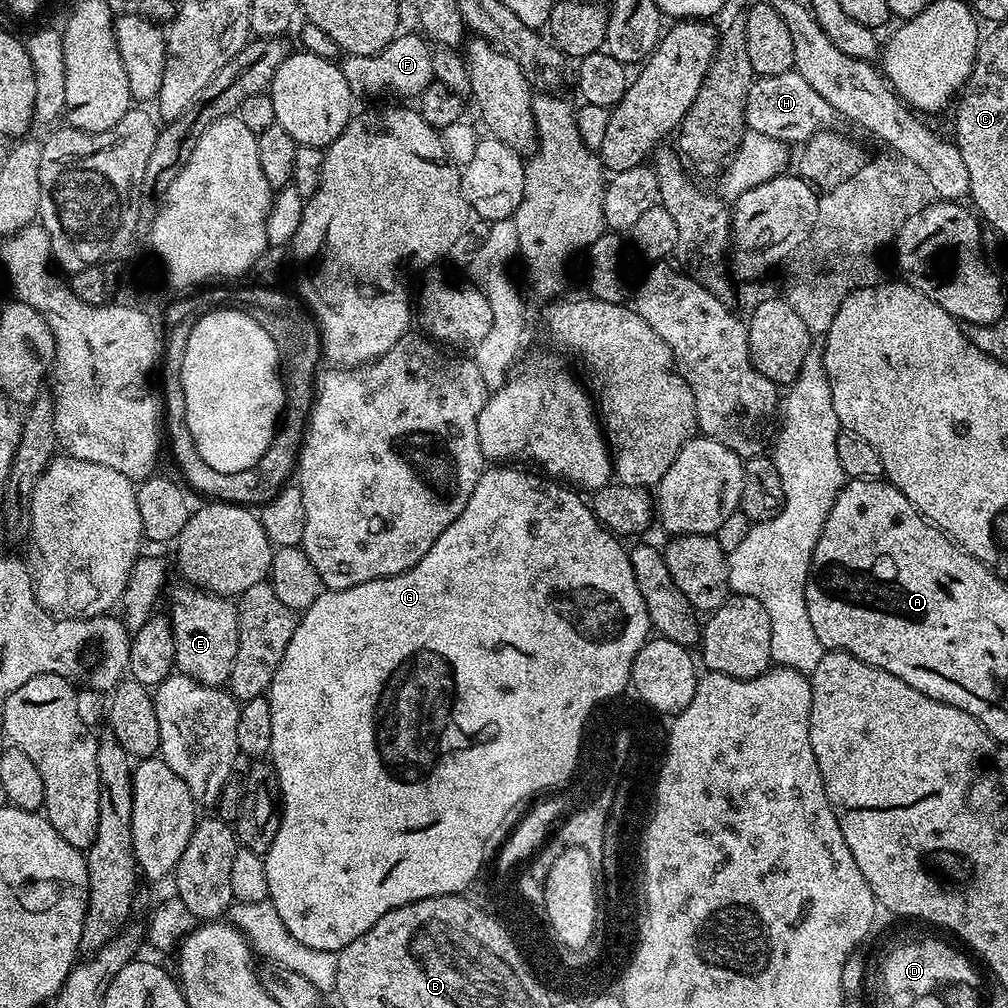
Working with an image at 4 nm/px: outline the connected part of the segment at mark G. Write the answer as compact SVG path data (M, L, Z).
M492 466L481 471L473 483L472 493L462 510L462 514L458 514L458 518L454 518L454 522L450 522L450 526L446 526L446 530L442 530L442 534L438 534L438 542L434 542L434 546L430 546L430 550L426 550L424 557L410 570L386 578L362 582L358 586L350 586L346 590L321 591L320 597L309 608L305 608L296 621L294 638L290 638L290 646L286 646L286 654L282 654L282 662L278 666L272 684L266 693L270 706L270 723L274 733L274 738L270 738L270 746L272 747L270 761L272 760L273 766L276 767L274 779L278 785L280 825L278 826L278 834L274 834L274 842L270 842L270 850L263 853L263 858L266 866L268 899L272 901L274 910L278 910L278 918L282 918L286 930L290 930L290 934L294 934L294 938L298 938L298 942L302 942L304 946L310 946L312 950L338 954L343 948L350 946L350 942L354 942L354 938L366 934L366 930L370 930L370 926L374 926L374 922L378 922L378 918L382 918L382 914L394 910L398 906L406 906L410 902L431 896L455 896L471 889L474 882L468 876L471 876L475 881L478 870L485 867L484 851L488 848L488 839L503 826L504 819L508 815L513 815L517 811L521 796L532 794L539 797L546 790L548 783L564 780L566 772L571 769L573 742L580 729L582 714L592 701L596 701L608 693L629 687L634 658L640 647L650 639L652 623L648 617L646 602L642 602L642 594L638 594L638 582L634 582L634 570L628 561L628 552L620 545L623 543L601 524L596 515L592 513L591 507L586 503L585 497L584 500L580 497L583 495L579 491L573 490L555 479L545 478L535 471L532 471L533 473L523 472L520 468L523 467Z

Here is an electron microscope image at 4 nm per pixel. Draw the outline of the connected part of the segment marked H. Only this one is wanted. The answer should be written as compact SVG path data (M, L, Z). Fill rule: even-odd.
M795 70L786 74L757 77L749 90L744 112L749 131L766 134L785 144L807 143L818 132L829 131L840 116L834 106Z

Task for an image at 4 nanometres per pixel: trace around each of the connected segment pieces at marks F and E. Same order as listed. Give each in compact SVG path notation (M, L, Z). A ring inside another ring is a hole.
M416 32L400 34L374 55L346 54L340 65L353 97L398 94L416 98L433 83L432 51L431 45L423 35Z
M183 586L172 592L172 623L175 667L189 678L207 687L227 685L228 676L238 654L237 605L231 599L203 592L200 588Z

